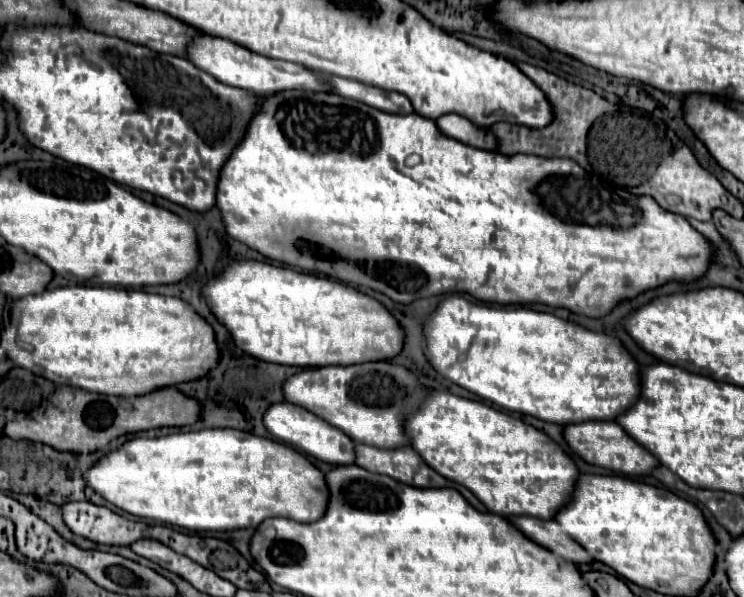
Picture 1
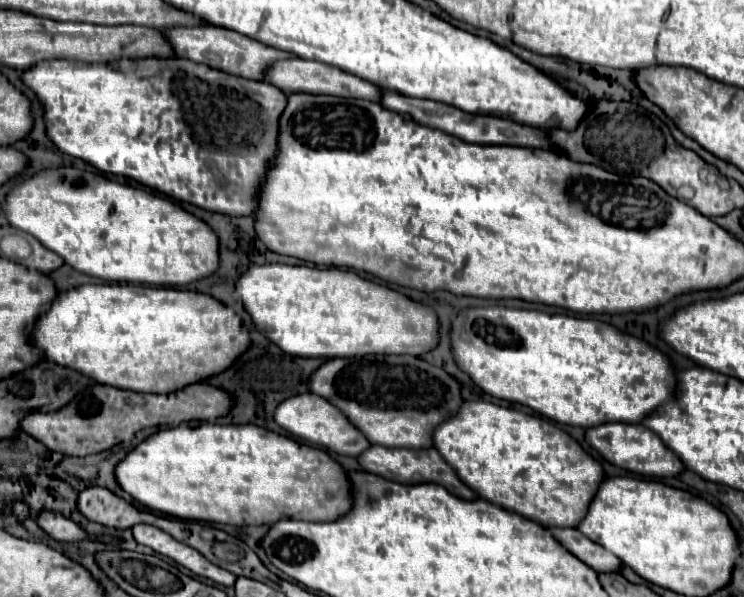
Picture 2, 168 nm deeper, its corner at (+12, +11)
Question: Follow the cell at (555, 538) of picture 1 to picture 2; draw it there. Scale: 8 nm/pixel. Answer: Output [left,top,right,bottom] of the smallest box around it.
[548,528,620,572]

